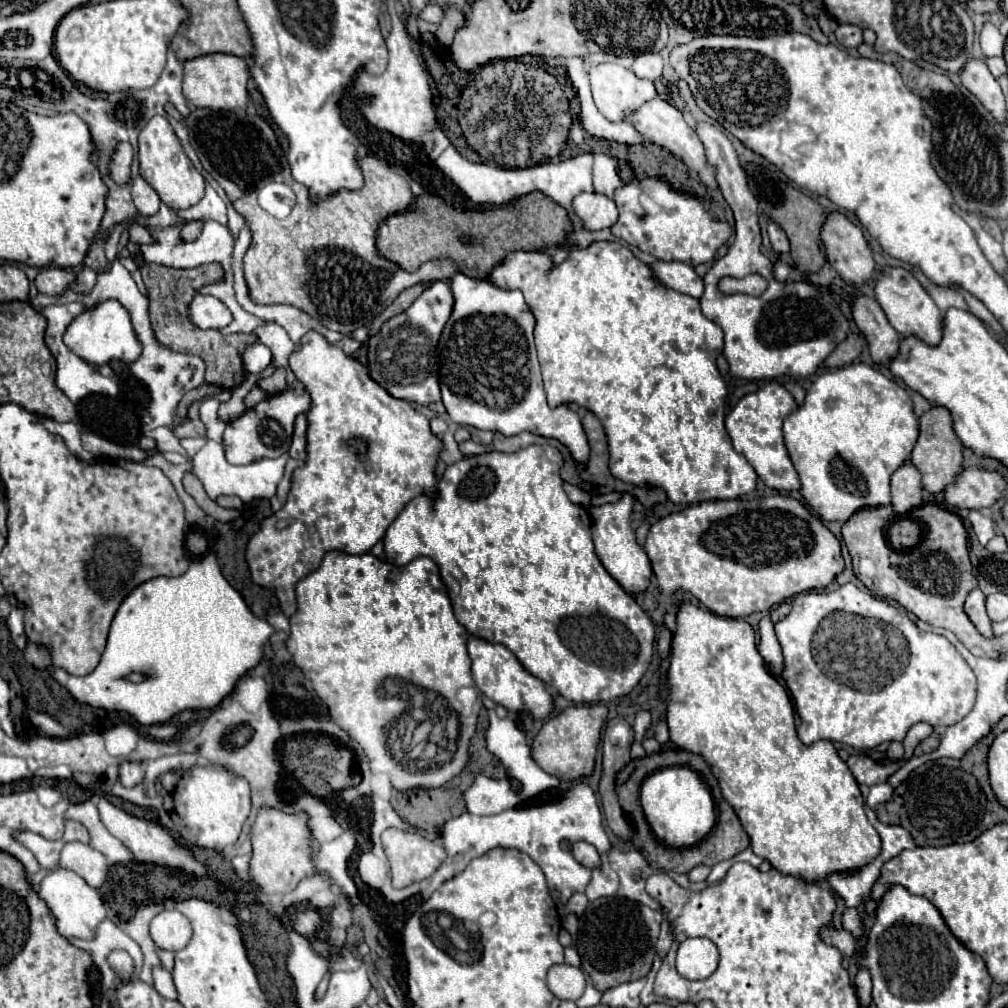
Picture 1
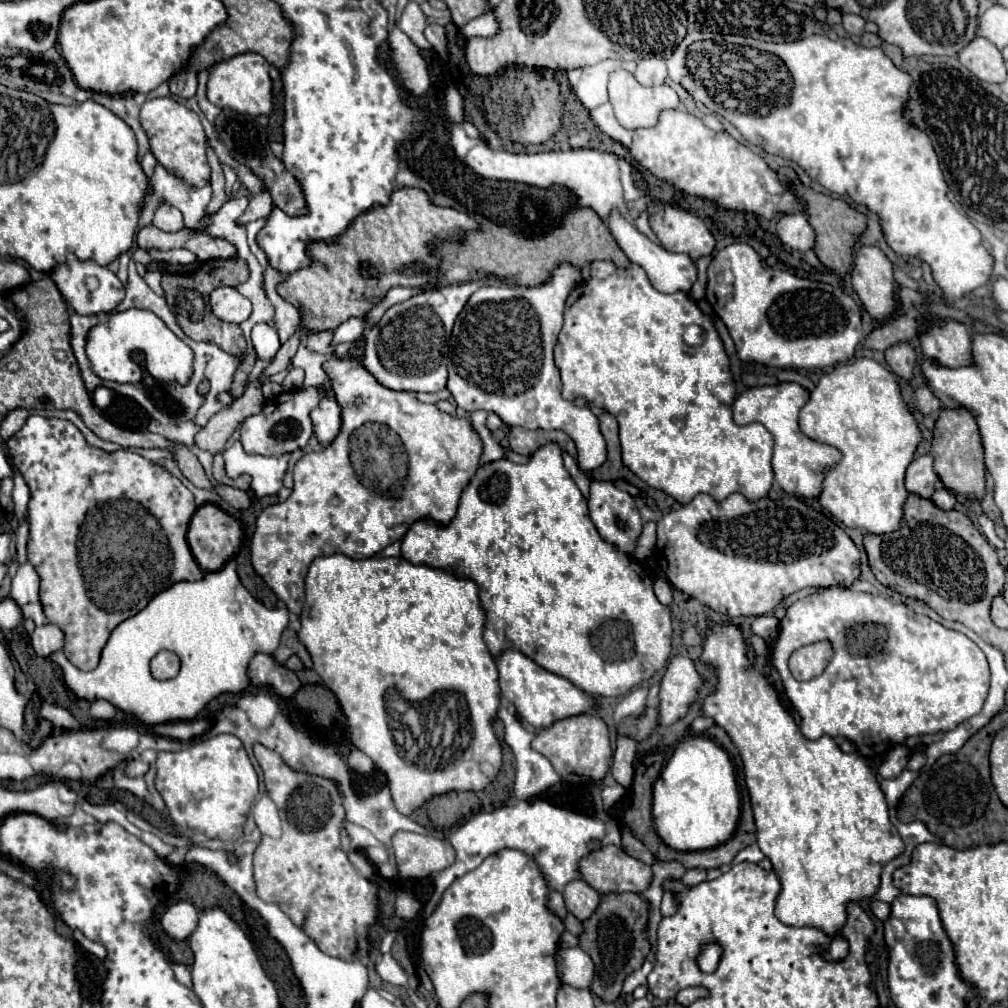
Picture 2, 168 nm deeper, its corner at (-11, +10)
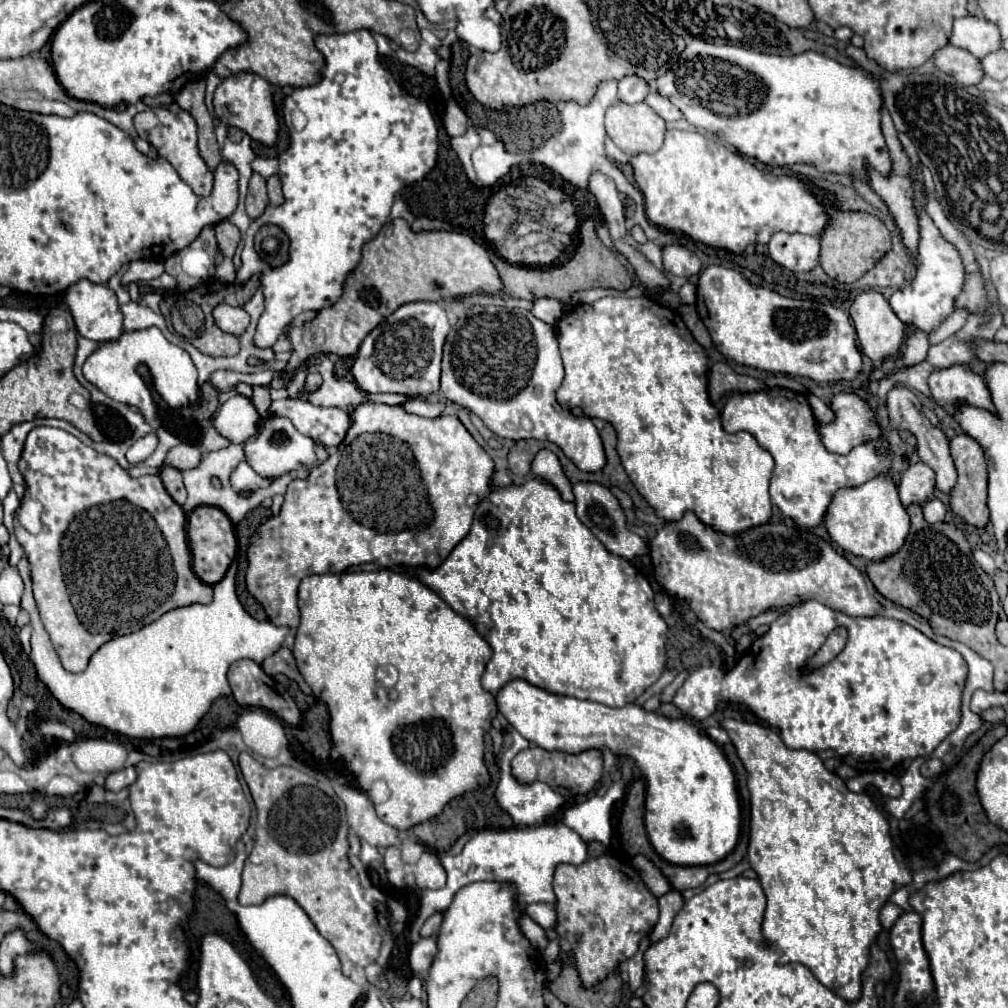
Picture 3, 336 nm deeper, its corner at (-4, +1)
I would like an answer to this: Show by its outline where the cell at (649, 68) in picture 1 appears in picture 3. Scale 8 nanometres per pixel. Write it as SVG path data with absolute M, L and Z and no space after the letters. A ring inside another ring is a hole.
M630 75L630 77L624 77L618 81L618 99L622 103L640 103L644 101L644 97L648 95L648 85L644 79L636 77L636 75Z

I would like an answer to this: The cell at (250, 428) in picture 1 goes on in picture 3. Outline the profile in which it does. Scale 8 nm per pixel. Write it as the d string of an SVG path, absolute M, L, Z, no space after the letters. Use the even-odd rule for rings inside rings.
M266 417L260 425L258 435L244 443L246 461L260 477L268 477L268 479L282 477L282 475L286 475L290 471L298 471L302 467L312 467L316 463L314 447L316 447L314 439L298 433L298 429L294 429L292 421L286 417Z

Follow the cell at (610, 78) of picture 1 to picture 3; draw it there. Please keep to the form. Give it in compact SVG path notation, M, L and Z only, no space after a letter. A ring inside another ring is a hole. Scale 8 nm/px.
M616 101L606 113L606 131L612 141L628 155L654 153L664 143L664 119L646 103L626 105Z

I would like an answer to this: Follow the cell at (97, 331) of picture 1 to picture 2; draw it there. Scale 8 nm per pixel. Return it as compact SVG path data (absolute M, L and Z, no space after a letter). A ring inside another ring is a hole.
M129 308L123 312L111 312L105 322L93 326L87 336L87 356L93 364L93 372L105 380L113 382L137 382L141 380L141 368L131 360L131 352L145 352L147 370L157 380L175 380L181 384L189 382L193 352L181 342L161 318L149 310Z

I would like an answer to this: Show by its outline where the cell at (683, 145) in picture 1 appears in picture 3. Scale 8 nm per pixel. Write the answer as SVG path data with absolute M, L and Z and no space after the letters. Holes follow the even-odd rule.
M670 129L666 131L664 145L656 153L640 153L632 157L630 163L634 167L634 179L644 193L648 221L666 231L682 231L688 239L704 243L706 247L744 255L748 245L768 243L776 231L800 231L804 235L820 237L830 221L824 205L816 199L816 195L806 187L802 179L762 173L726 145L706 139L702 133L696 131Z

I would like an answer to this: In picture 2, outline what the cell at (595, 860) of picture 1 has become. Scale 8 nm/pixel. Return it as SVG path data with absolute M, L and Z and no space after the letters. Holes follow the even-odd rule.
M601 846L579 864L583 878L599 894L643 892L651 882L651 866L631 858L619 846Z

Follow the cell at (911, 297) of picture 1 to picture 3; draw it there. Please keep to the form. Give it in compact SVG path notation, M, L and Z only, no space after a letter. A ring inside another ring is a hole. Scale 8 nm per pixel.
M952 365L942 371L934 371L930 375L930 391L932 399L940 407L958 407L960 403L974 405L994 413L994 403L984 379L968 369L968 365Z

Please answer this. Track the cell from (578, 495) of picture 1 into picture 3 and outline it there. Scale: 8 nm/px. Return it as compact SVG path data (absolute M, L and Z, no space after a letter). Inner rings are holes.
M542 449L542 451L536 455L536 459L534 459L534 463L532 463L532 473L538 475L540 479L548 481L548 483L560 493L560 497L562 497L564 501L572 501L572 499L574 499L574 495L572 495L572 485L570 485L570 481L566 479L566 475L564 475L564 471L562 471L562 467L560 467L558 457L556 457L552 451Z

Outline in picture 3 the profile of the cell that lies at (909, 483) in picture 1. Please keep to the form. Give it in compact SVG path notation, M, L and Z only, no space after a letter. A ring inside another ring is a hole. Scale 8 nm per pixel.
M914 463L910 465L898 483L898 493L900 501L904 507L918 503L922 505L932 493L934 493L934 483L936 483L936 473L926 465L926 463Z

